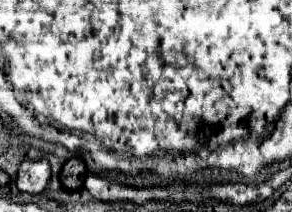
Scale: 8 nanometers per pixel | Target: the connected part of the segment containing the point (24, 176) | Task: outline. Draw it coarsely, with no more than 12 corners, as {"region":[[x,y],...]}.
{"region":[[25,160],[17,190],[41,194],[51,178],[45,160]]}

